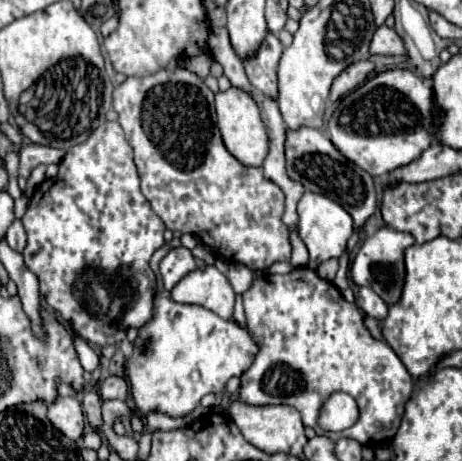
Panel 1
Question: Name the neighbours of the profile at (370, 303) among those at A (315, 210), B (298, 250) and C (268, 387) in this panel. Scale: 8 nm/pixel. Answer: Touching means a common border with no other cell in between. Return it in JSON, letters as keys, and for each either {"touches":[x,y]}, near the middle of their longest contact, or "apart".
{"A":"apart","B":"apart","C":{"touches":[360,308]}}

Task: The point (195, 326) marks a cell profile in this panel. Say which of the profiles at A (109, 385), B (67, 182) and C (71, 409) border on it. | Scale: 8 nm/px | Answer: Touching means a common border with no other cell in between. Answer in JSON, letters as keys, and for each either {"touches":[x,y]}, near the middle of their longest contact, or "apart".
{"A":{"touches":[128,385]},"B":{"touches":[151,313]},"C":"apart"}

